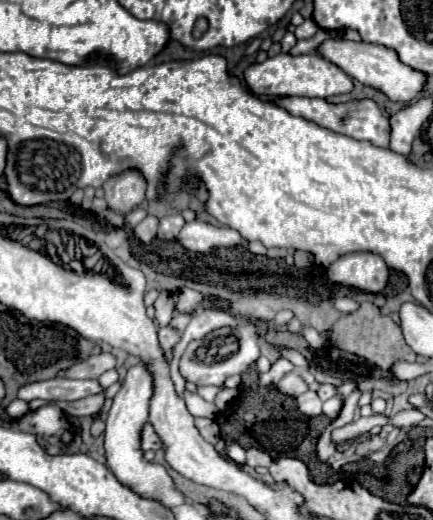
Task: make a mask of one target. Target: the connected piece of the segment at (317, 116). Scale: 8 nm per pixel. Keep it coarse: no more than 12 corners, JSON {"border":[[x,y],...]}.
{"border":[[370,98],[272,104],[336,134],[388,148],[388,114]]}

